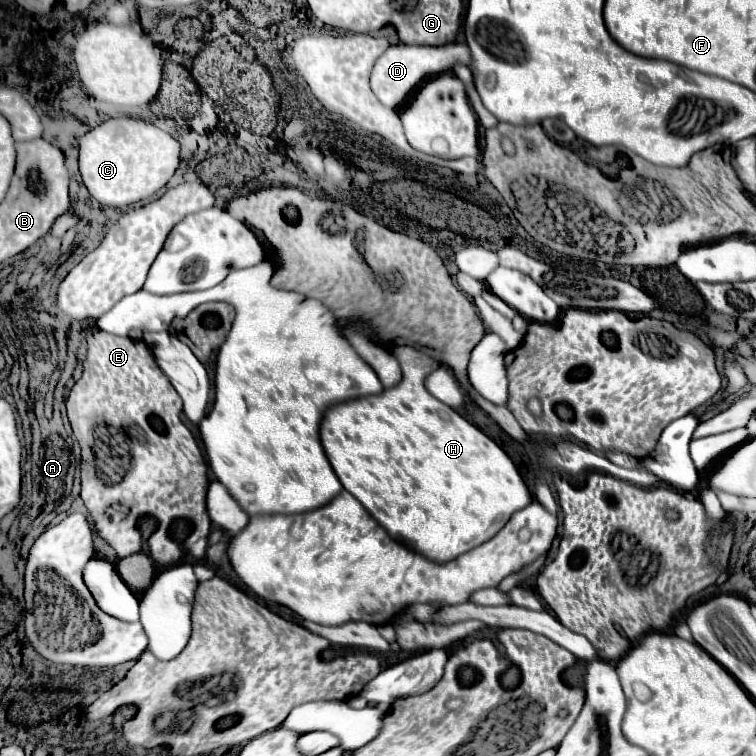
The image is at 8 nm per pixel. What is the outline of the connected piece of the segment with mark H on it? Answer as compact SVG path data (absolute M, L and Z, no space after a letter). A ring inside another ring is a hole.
M408 363L404 379L396 387L328 409L320 437L344 489L366 507L388 535L402 545L416 545L416 551L434 563L446 563L494 537L512 513L526 507L532 497L506 451L452 407L430 395L424 379L426 367Z

